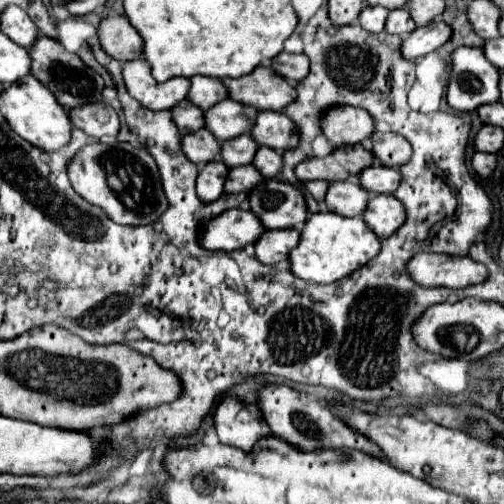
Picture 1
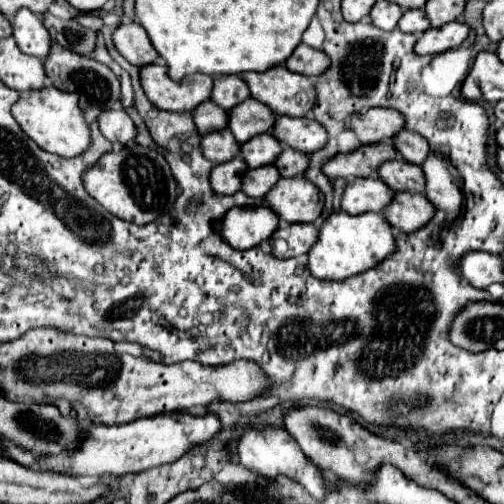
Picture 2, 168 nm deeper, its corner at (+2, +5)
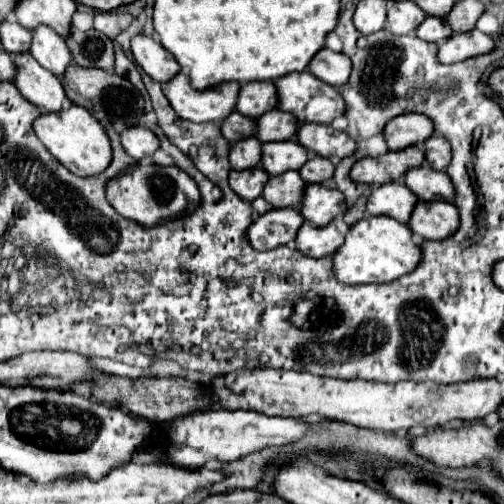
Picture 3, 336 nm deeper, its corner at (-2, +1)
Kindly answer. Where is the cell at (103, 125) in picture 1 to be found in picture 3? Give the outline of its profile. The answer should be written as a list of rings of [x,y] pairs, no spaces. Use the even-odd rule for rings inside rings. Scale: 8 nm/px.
[[[134,126],[134,128],[126,128],[122,134],[120,134],[120,140],[122,140],[122,146],[124,150],[136,158],[136,160],[142,160],[142,158],[152,158],[154,152],[160,148],[160,140],[158,136],[144,128],[144,126]]]

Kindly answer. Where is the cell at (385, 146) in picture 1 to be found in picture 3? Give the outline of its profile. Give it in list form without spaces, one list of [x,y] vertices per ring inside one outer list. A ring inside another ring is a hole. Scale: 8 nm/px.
[[[432,136],[424,142],[424,152],[426,152],[426,160],[432,164],[434,170],[444,170],[448,166],[448,162],[452,160],[452,148],[448,146],[448,142],[440,136]]]

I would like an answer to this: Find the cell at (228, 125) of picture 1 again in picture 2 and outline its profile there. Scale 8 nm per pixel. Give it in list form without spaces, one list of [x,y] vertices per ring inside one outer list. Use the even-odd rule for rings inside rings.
[[[248,98],[228,112],[228,128],[238,142],[246,142],[256,134],[268,132],[274,124],[274,114],[262,102]]]

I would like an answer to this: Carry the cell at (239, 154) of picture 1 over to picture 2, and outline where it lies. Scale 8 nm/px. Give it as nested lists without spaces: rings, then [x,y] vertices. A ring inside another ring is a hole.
[[[256,134],[256,138],[250,138],[240,146],[240,156],[250,168],[272,164],[280,152],[282,148],[272,134]]]

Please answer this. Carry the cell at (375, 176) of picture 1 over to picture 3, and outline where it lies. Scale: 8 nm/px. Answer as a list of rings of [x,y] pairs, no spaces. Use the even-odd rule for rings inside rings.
[[[420,166],[420,168],[408,170],[408,174],[404,176],[404,182],[408,188],[416,192],[420,200],[454,202],[454,186],[452,186],[452,180],[446,176],[446,172]]]

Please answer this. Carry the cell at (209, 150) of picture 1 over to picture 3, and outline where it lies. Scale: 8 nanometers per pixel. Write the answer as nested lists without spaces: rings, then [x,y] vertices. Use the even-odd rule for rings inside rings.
[[[256,138],[234,142],[230,148],[232,170],[244,170],[244,168],[258,166],[260,164],[260,146],[262,146],[262,142]]]

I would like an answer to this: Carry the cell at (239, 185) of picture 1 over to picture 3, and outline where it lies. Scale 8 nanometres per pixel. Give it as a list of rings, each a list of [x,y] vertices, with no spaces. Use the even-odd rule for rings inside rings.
[[[290,170],[280,176],[270,176],[262,196],[274,208],[300,208],[300,198],[304,198],[304,186],[306,182],[300,178],[300,174],[296,170]]]

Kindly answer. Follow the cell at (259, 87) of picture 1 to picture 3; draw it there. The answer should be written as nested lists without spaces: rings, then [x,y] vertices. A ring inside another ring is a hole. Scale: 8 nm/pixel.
[[[308,70],[278,78],[276,88],[280,100],[278,108],[294,114],[300,124],[330,124],[334,118],[344,116],[346,106],[342,94],[334,86],[314,78]]]

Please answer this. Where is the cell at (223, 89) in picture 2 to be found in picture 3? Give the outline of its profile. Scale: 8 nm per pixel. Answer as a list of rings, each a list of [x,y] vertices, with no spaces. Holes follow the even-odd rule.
[[[248,82],[242,84],[236,110],[250,118],[260,118],[268,110],[278,108],[278,94],[274,82]]]

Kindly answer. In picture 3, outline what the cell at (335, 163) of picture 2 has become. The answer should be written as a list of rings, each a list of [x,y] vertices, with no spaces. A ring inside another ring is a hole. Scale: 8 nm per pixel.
[[[410,146],[398,152],[388,152],[378,158],[364,158],[354,164],[352,180],[364,184],[386,184],[386,182],[402,182],[404,174],[414,168],[422,166],[424,150]]]

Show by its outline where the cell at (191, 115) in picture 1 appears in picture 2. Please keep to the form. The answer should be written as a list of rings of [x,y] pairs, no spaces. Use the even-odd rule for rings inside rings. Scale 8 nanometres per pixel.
[[[202,102],[202,106],[196,106],[196,110],[192,110],[194,122],[196,122],[196,130],[200,134],[208,134],[208,132],[216,132],[226,128],[226,112],[220,110],[220,106],[216,106],[214,102]]]

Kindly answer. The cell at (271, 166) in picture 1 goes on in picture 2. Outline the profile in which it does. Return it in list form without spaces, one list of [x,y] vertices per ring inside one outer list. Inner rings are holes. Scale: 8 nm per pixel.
[[[284,148],[280,158],[276,158],[274,166],[280,170],[282,176],[294,176],[294,174],[302,174],[308,168],[308,158],[306,154],[300,154],[292,148]]]

